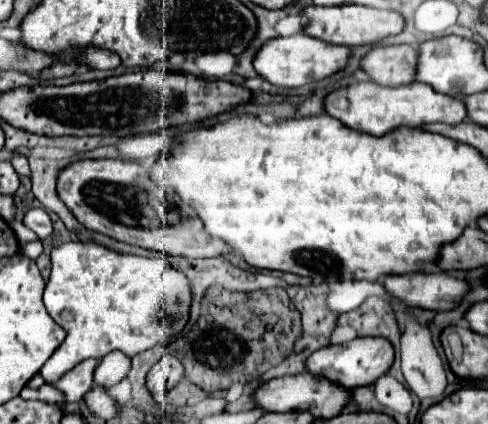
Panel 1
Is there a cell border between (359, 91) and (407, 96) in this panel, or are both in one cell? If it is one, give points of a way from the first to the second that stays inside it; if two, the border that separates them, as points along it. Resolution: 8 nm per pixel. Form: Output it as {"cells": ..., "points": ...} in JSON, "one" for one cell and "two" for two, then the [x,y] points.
{"cells":"one","points":[[383,96]]}

